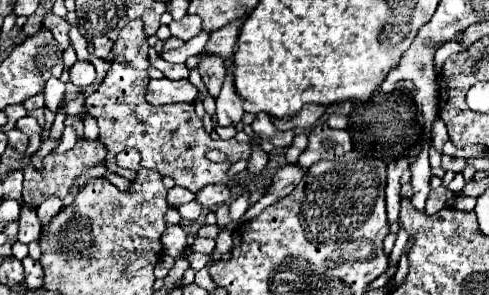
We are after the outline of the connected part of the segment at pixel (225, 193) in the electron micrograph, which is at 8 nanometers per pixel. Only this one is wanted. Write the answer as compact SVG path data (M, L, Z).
M212 184L208 188L202 188L196 194L196 202L200 202L204 208L212 208L212 206L228 202L230 196L232 196L230 186L226 186L226 184Z

